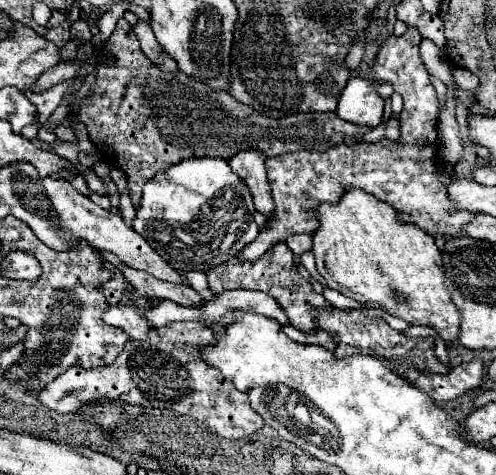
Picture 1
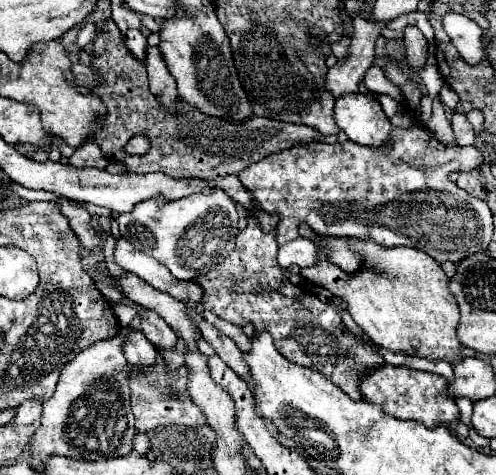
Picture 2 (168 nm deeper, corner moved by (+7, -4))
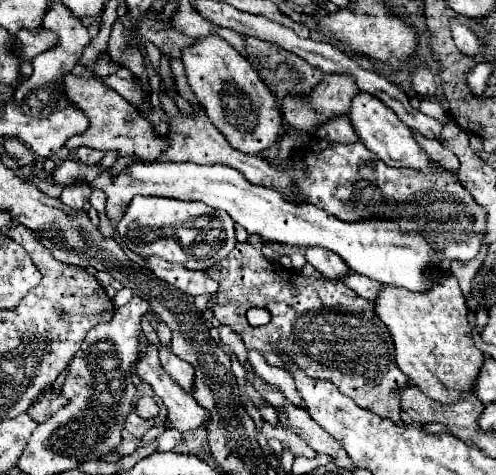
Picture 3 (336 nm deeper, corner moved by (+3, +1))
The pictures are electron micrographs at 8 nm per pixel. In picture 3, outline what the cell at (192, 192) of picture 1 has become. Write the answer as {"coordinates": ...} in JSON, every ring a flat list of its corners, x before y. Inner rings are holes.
{"coordinates":[[134,196,116,230,124,244,138,256,146,258,156,254,188,270,208,270,210,266,224,260,236,246,234,220,226,212,208,208,204,202,154,200,154,196]]}

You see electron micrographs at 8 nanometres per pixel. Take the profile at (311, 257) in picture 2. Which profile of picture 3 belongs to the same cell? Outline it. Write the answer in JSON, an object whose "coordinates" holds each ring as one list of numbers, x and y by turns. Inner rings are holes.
{"coordinates":[[306,248,304,256,306,256,306,262,312,264,326,278,340,278,346,272,350,272,348,266,344,264,344,260,340,260,340,256,328,252,324,248]]}

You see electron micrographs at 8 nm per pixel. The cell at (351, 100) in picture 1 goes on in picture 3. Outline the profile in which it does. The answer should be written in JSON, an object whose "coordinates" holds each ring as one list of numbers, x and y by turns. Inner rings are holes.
{"coordinates":[[358,92,352,98,352,106,350,106,348,118,350,118,350,122,354,126,354,132,358,134,360,142,364,142,368,146,368,150,372,150,388,166,418,168,418,170,424,170,424,172,432,172,434,170,432,160,418,146,418,142,412,136,412,130,406,124,402,124,402,120,386,104,376,100,376,96,366,94,366,92]]}

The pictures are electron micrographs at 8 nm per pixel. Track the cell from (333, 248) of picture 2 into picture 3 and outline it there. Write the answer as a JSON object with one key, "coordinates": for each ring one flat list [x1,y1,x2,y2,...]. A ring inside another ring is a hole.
{"coordinates":[[64,160,52,170,46,178,50,184,68,188,76,182,90,186,92,190,102,190,108,196,108,218,118,222,130,200,136,194,144,196,166,196,176,200,202,200,204,204,228,212,234,222,244,226,248,234,260,234,266,242,282,242,290,246,320,246,338,254,352,272,368,276,382,284,400,286,406,290,426,290,432,282,426,278,426,268,438,264,448,268,450,262,442,260,438,252,432,250,432,244,420,240,418,236,400,236,396,222,392,218,376,218,364,222,340,222,338,218,326,214,324,210,312,204,298,204,286,200,274,188,258,186,240,176,234,168,214,164,202,166,194,162,138,162,126,166,118,176,110,174,112,170,100,168,100,164,86,166,78,160]]}

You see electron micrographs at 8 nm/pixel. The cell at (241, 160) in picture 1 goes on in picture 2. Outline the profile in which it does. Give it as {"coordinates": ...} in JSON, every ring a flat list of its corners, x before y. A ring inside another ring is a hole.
{"coordinates":[[246,215,246,219,248,227,236,237,236,249,230,257,204,277,196,277,196,281,204,287,204,309,238,327,248,323,254,325,254,337,256,333,268,331,276,349,288,357,288,361,324,373,354,401,362,399,360,377,364,377,368,369,376,369,376,365,386,363,382,353,374,343,364,341,344,327,340,317,340,311,346,311,344,301,332,297,330,303,324,303,316,295,306,295,306,291,298,285,284,281,276,261,276,233,262,233,254,217]]}

